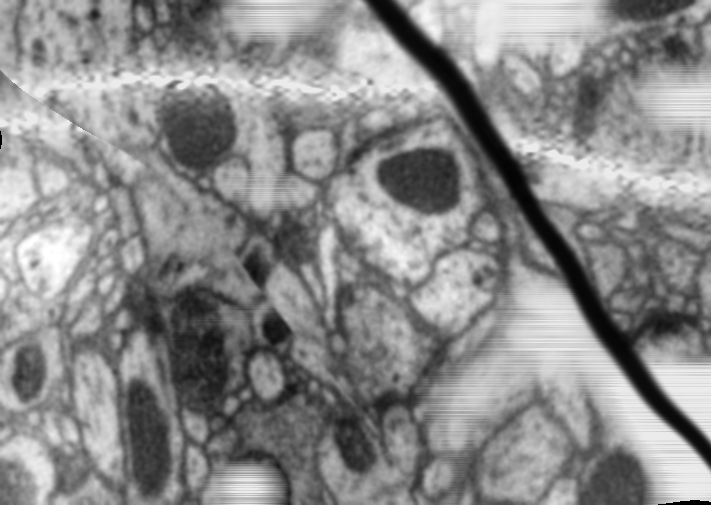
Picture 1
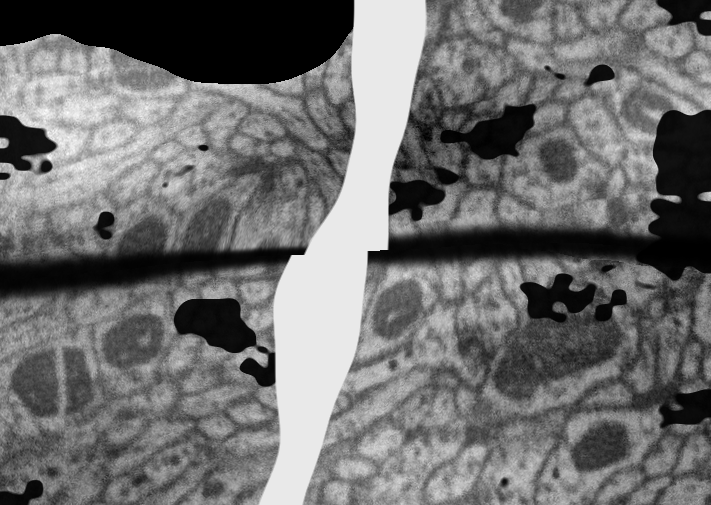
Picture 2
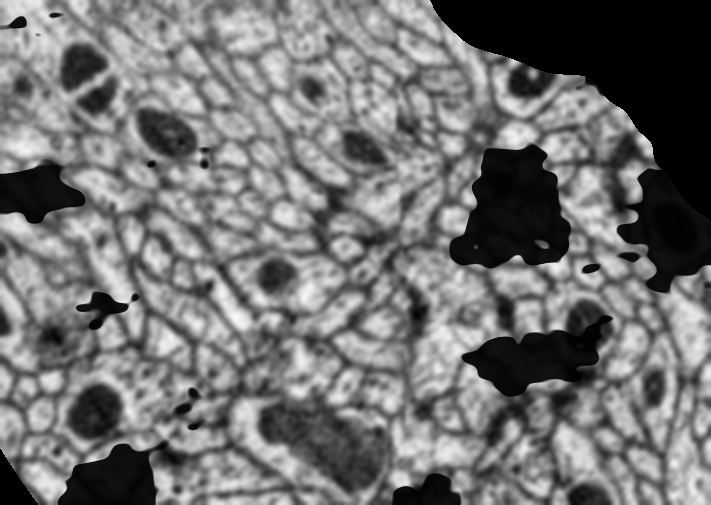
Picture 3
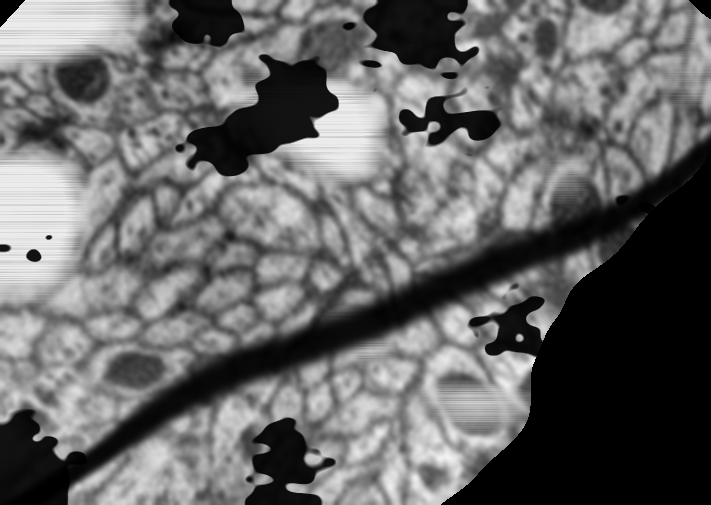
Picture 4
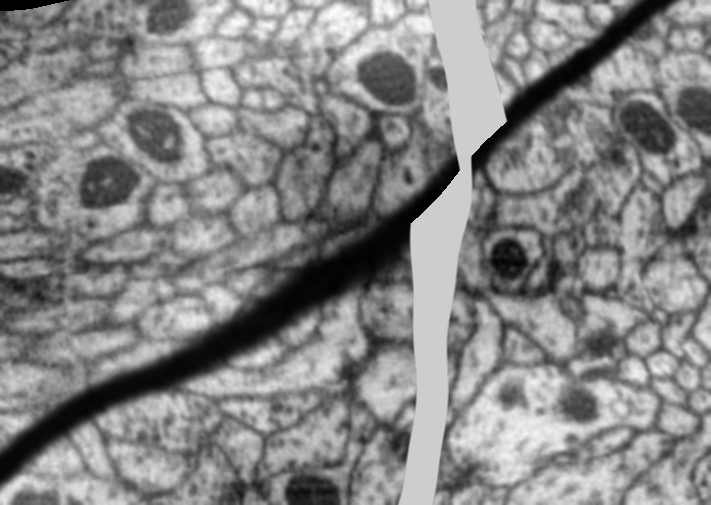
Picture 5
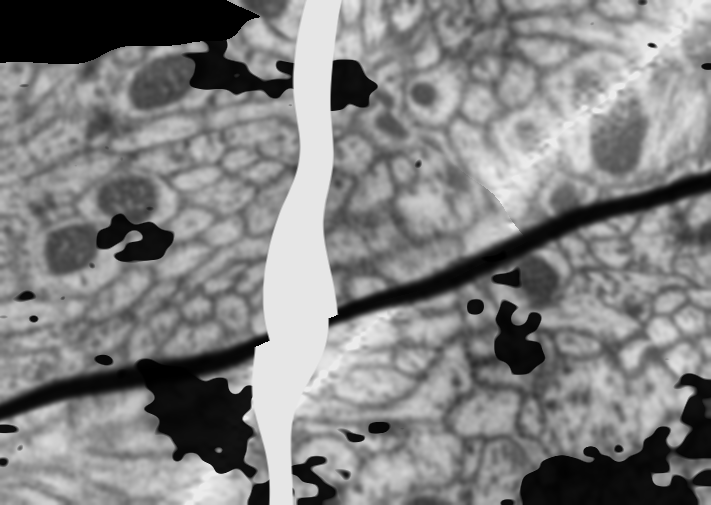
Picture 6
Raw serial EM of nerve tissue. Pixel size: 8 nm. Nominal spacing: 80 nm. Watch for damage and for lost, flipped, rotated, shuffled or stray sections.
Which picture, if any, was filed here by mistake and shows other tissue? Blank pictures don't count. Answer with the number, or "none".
1

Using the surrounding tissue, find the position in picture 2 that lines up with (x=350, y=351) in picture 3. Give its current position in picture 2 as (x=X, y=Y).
(x=490, y=272)

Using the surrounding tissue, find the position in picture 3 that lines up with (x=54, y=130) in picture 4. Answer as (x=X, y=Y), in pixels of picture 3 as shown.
(x=68, y=346)

